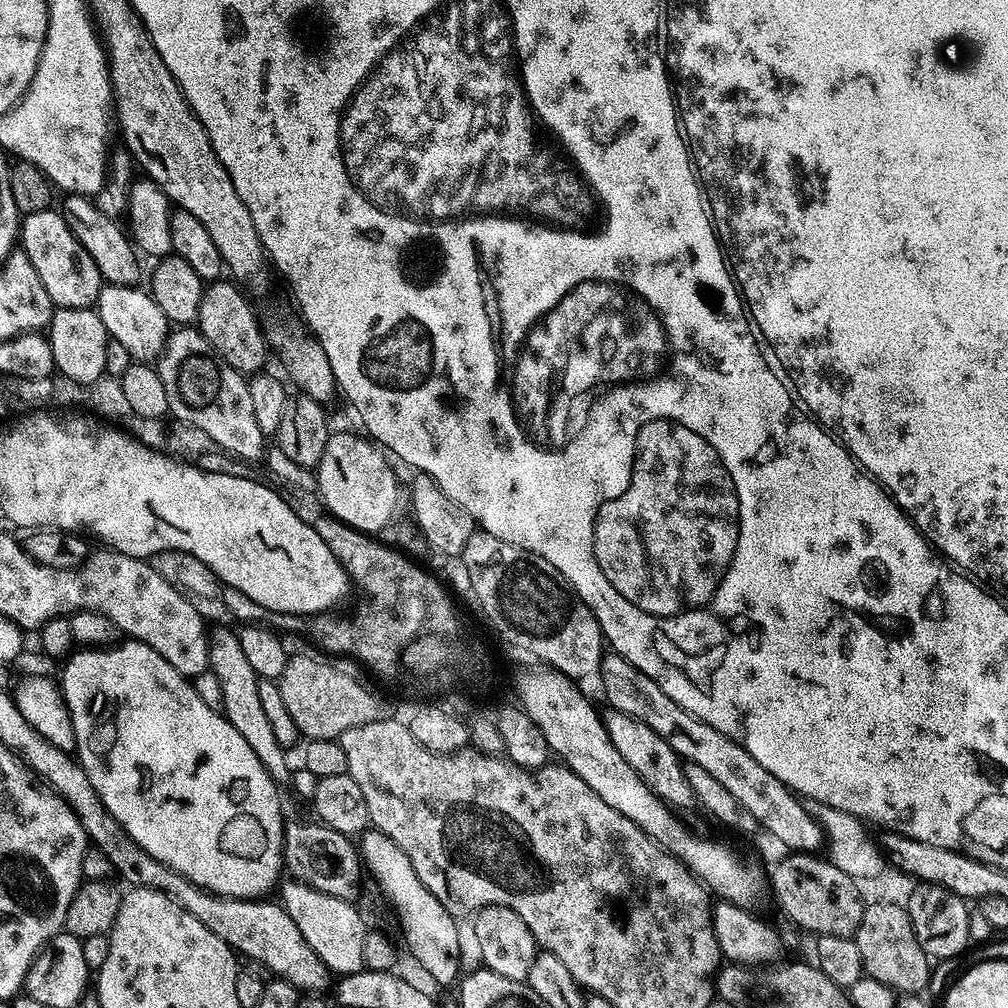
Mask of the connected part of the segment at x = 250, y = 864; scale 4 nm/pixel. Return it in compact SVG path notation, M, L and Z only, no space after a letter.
M129 639L107 650L73 651L67 657L64 666L62 689L76 734L75 755L90 778L90 786L98 790L100 801L106 806L109 814L126 830L128 837L138 846L142 846L146 854L150 854L170 870L182 874L191 884L196 884L206 892L213 892L215 896L254 901L267 897L264 895L275 886L280 871L285 871L286 868L284 855L286 819L284 820L284 812L280 809L277 781L269 774L264 763L260 761L260 755L250 746L250 742L246 742L246 738L242 738L242 734L238 734L238 730L230 726L225 716L210 710L210 706L206 706L206 702L198 698L195 683L189 677L174 670L174 666L170 666L170 662L162 658L162 654L158 654L150 646L141 644L139 640Z

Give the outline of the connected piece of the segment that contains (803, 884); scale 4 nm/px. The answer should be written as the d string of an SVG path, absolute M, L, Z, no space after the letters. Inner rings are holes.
M788 854L785 860L776 864L776 869L770 874L770 892L776 895L780 908L800 928L812 932L816 936L851 936L855 937L858 926L862 922L862 914L866 900L860 897L857 881L838 870L828 859L816 854Z

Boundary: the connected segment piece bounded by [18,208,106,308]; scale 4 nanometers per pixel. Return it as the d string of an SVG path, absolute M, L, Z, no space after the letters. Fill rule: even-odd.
M47 208L23 217L18 240L30 262L34 262L34 270L38 270L38 278L42 278L42 286L46 286L46 294L50 294L56 308L92 308L99 301L106 281L59 211Z

